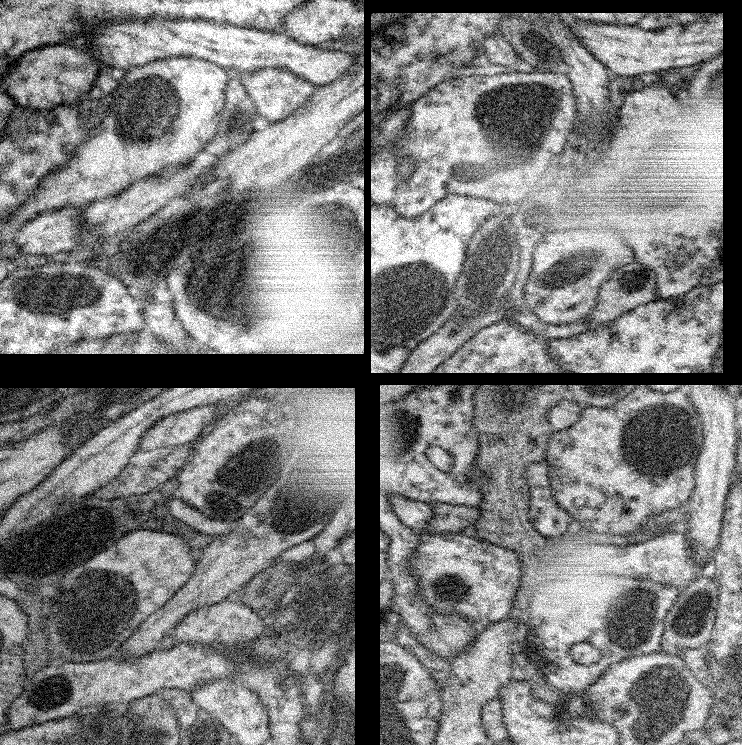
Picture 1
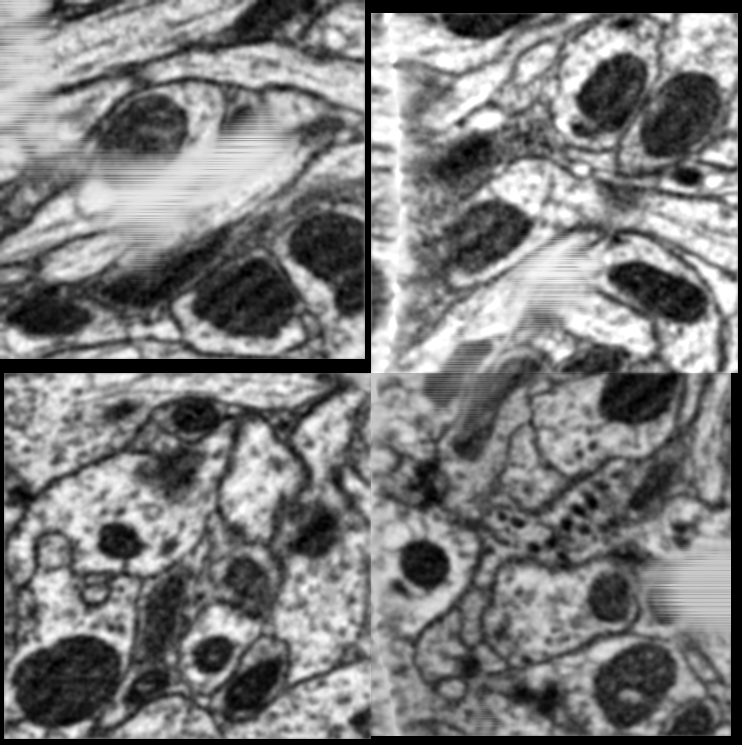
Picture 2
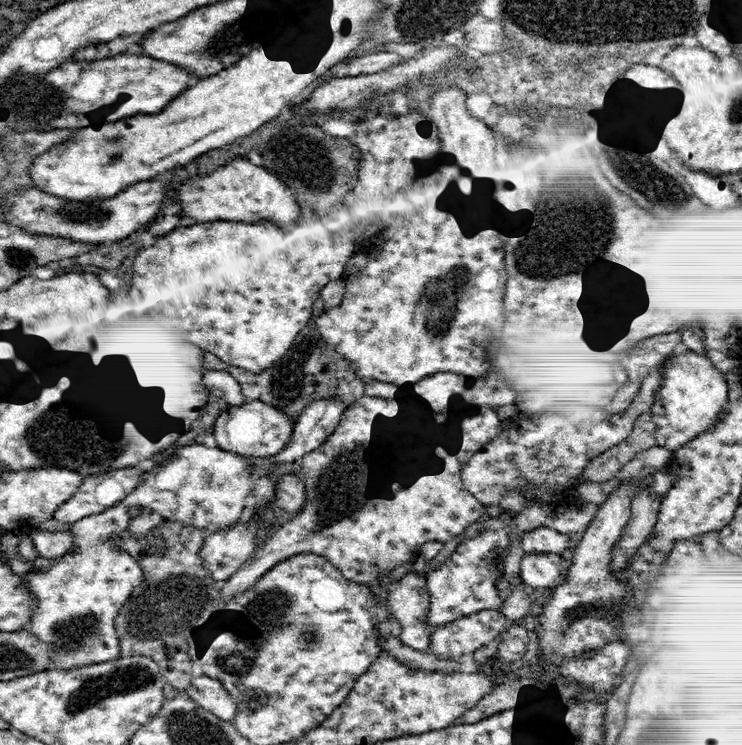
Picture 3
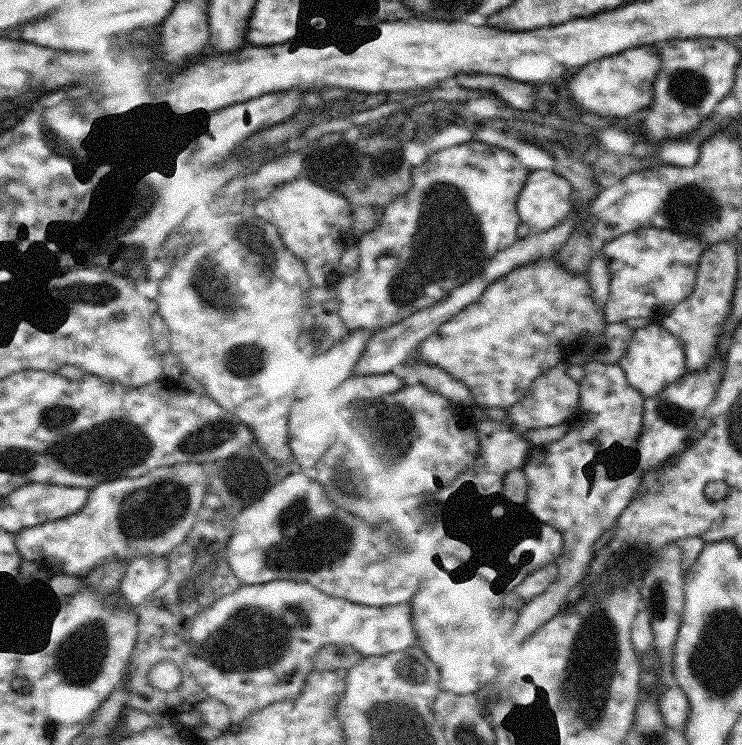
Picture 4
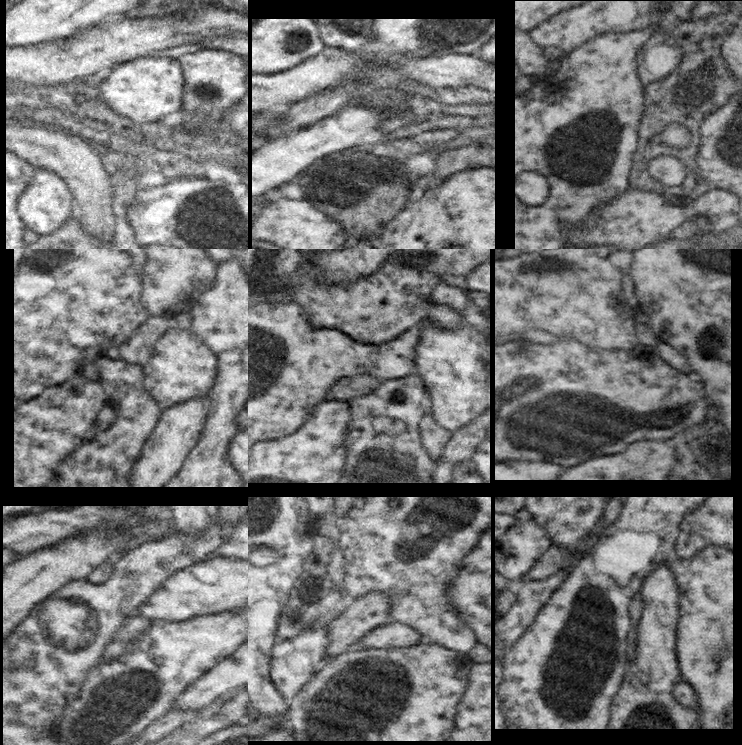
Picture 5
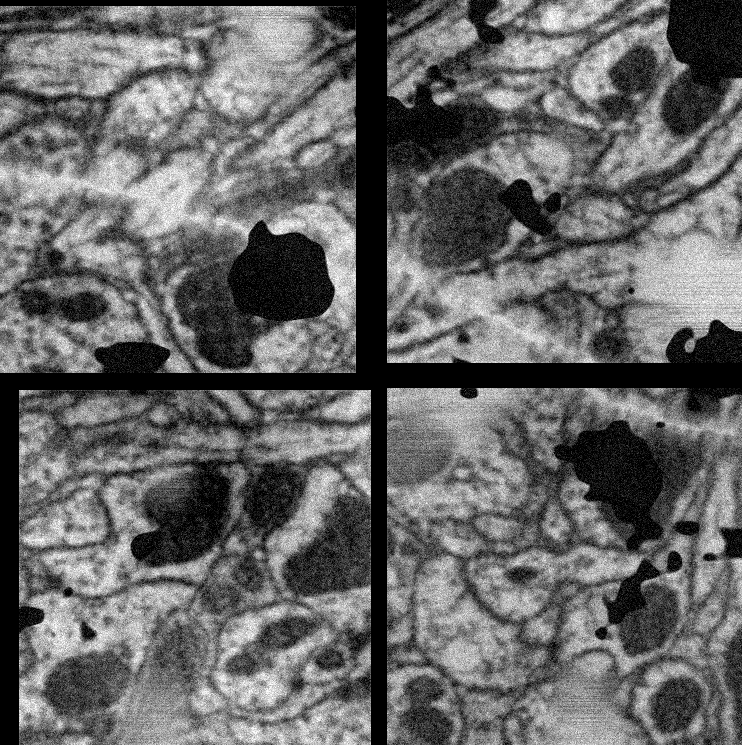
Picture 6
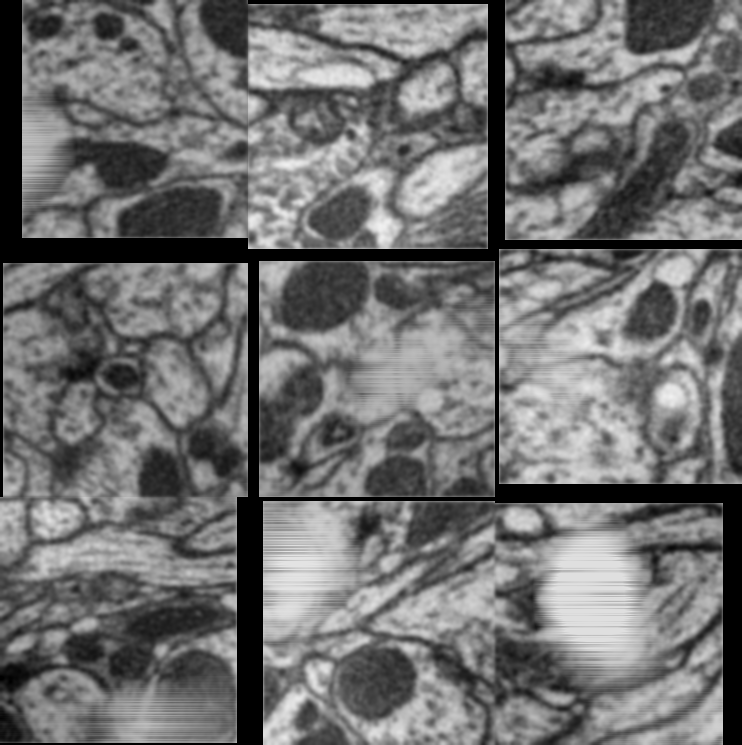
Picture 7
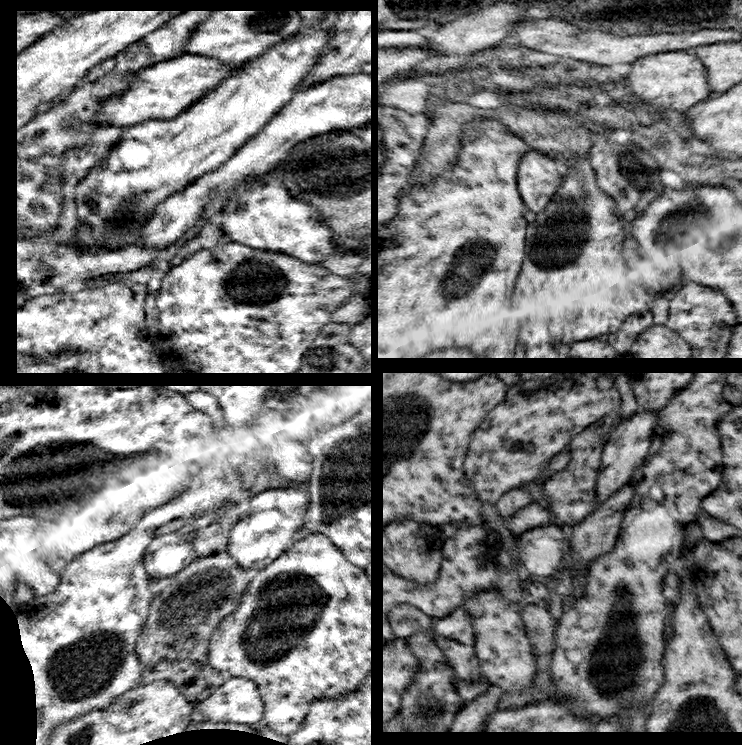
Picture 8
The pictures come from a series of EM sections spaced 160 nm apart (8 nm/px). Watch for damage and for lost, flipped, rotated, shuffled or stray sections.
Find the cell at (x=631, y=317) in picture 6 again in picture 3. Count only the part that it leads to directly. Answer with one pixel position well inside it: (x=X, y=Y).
(x=693, y=393)

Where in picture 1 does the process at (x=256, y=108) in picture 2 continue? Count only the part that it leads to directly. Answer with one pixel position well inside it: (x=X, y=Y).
(x=237, y=120)

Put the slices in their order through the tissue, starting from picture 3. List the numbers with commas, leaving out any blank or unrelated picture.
3, 8, 5, 4, 7, 6, 1, 2

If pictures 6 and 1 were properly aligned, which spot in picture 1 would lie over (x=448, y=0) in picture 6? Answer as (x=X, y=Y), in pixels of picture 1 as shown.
(x=54, y=409)

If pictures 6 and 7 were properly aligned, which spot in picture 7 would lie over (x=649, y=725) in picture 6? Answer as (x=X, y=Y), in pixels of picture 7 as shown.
(x=644, y=445)

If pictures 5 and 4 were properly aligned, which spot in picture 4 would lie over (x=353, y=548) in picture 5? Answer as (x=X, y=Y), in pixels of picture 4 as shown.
(x=351, y=296)

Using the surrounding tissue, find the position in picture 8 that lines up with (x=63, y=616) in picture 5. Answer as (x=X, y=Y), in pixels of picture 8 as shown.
(x=67, y=122)

